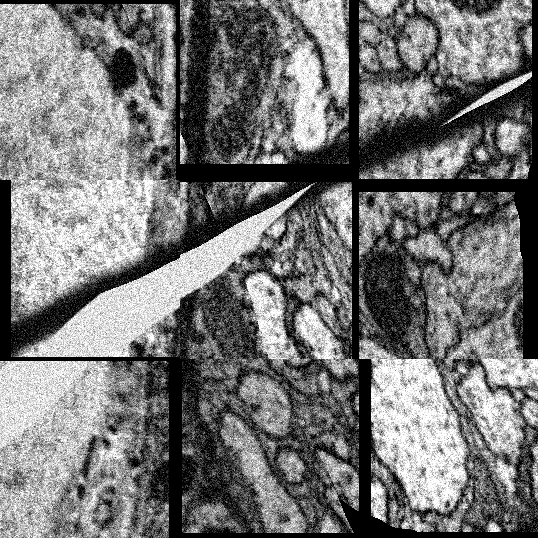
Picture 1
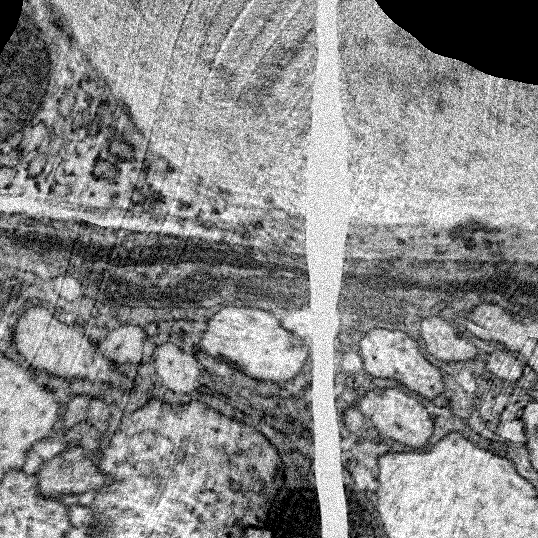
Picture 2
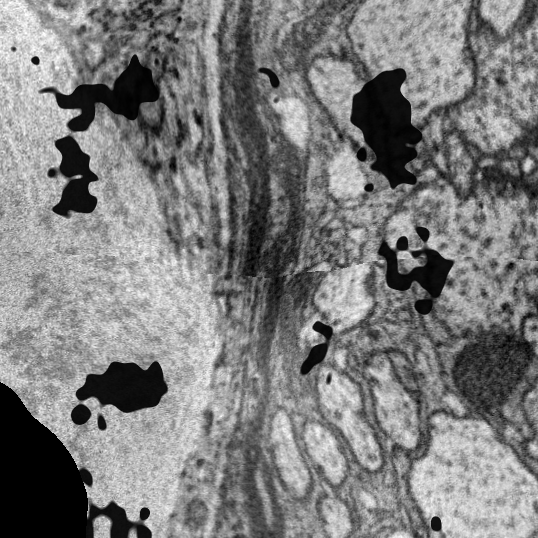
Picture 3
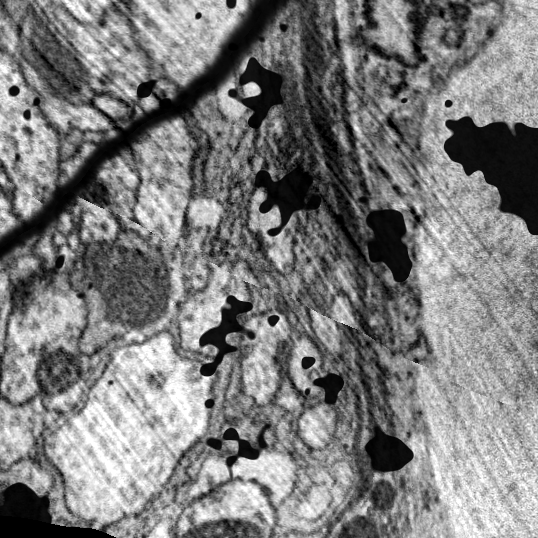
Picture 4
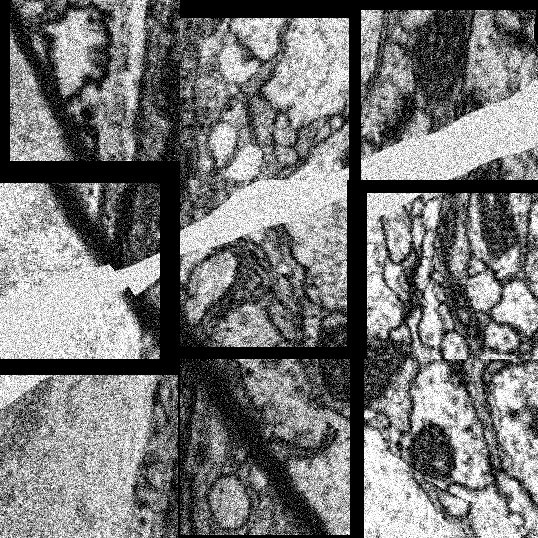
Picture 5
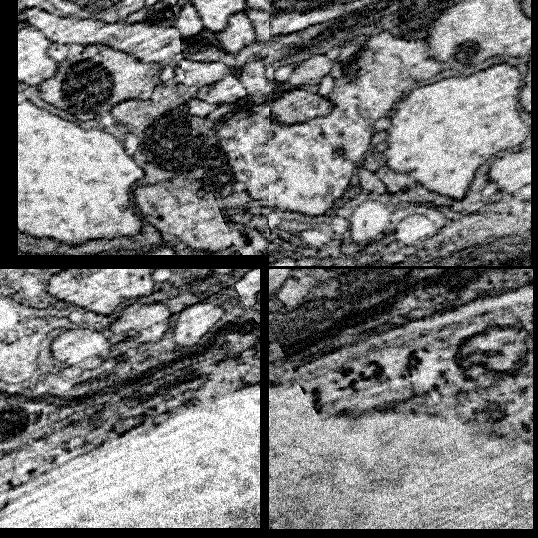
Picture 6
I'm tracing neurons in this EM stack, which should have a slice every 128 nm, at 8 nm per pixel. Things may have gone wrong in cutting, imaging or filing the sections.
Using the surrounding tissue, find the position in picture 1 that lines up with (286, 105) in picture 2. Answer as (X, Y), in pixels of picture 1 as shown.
(32, 199)

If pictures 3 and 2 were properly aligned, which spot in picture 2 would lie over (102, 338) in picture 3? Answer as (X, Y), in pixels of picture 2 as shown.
(392, 116)

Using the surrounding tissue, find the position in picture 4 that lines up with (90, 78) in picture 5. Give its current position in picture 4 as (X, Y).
(386, 47)

